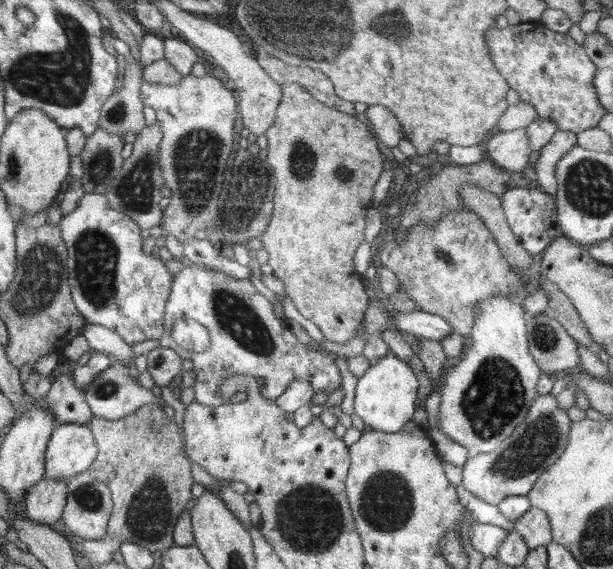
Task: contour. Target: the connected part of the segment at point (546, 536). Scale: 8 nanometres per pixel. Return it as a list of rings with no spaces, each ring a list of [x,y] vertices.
[[[530,506],[516,521],[514,529],[527,543],[529,551],[552,542],[551,525],[545,511]]]

